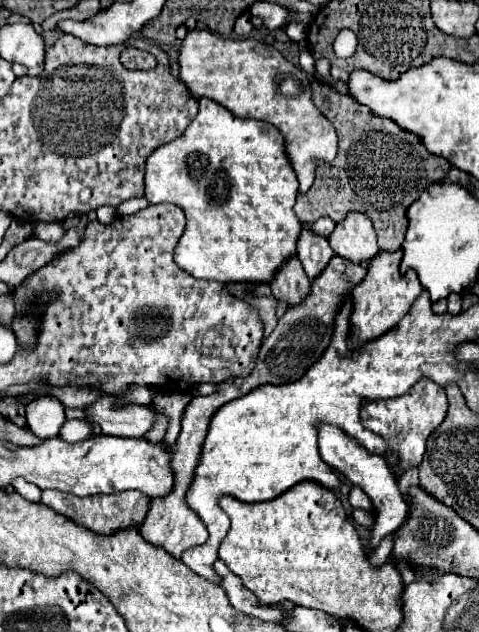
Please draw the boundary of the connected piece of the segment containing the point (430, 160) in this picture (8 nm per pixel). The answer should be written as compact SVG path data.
M313 79L313 103L335 127L339 135L339 153L331 163L331 167L323 165L323 169L319 169L313 187L307 193L297 195L295 215L299 217L299 221L317 221L319 217L331 217L335 223L339 223L345 219L349 211L361 211L371 217L377 231L379 247L385 251L399 249L403 245L403 237L409 225L407 221L409 205L413 205L429 185L441 183L447 177L451 163L439 155L429 153L423 147L419 135L401 129L395 121L387 117L375 117L371 109L359 105L351 95L339 95L335 89L329 87L329 83L323 83L319 79Z

